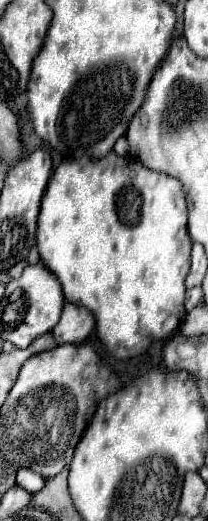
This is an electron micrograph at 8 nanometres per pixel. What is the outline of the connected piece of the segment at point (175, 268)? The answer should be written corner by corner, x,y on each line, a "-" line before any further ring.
111,151
109,155
105,155
99,161
89,161
85,157
75,159
75,161
63,161
57,165
55,175
51,177
47,191
43,195
41,201
41,213
39,213
39,229
37,229
37,249
41,253
41,261
45,263
45,267
49,271
53,271
63,287
63,295
67,301
77,303
81,307
85,307
89,313
93,313
95,317
95,335
101,341
103,347
107,347
109,352
121,360
127,358
131,360
145,353
147,347
153,341
163,341
167,339
183,321
185,317
185,277
189,273
191,267
191,237
187,231
187,203
185,203
185,191
181,187
181,183
177,179
171,179
165,173
159,171
149,171
147,167
143,167
137,159
133,157
119,157
115,151

